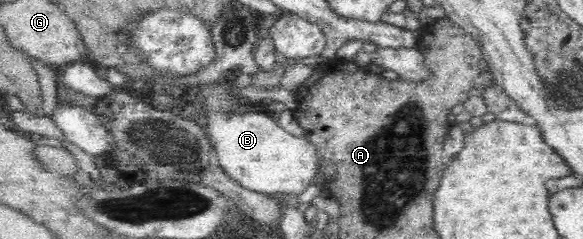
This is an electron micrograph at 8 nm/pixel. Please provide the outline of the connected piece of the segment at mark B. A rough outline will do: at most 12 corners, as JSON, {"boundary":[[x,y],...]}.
{"boundary":[[267,111],[206,114],[215,162],[247,190],[298,198],[322,155]]}

